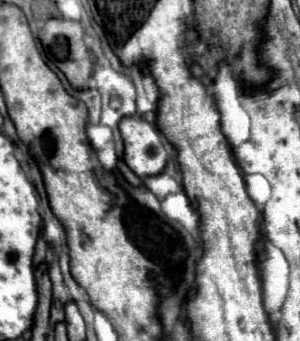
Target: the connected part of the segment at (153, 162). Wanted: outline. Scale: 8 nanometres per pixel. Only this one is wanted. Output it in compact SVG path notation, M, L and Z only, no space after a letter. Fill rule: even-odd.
M128 116L120 122L124 140L124 162L140 180L164 172L168 152L160 132L140 116Z

